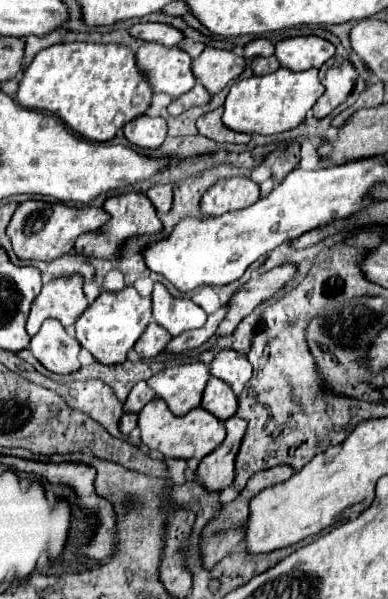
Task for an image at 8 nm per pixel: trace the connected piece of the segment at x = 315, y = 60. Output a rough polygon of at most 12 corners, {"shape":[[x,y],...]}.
{"shape":[[319,36],[275,44],[289,70],[321,68],[335,46]]}

